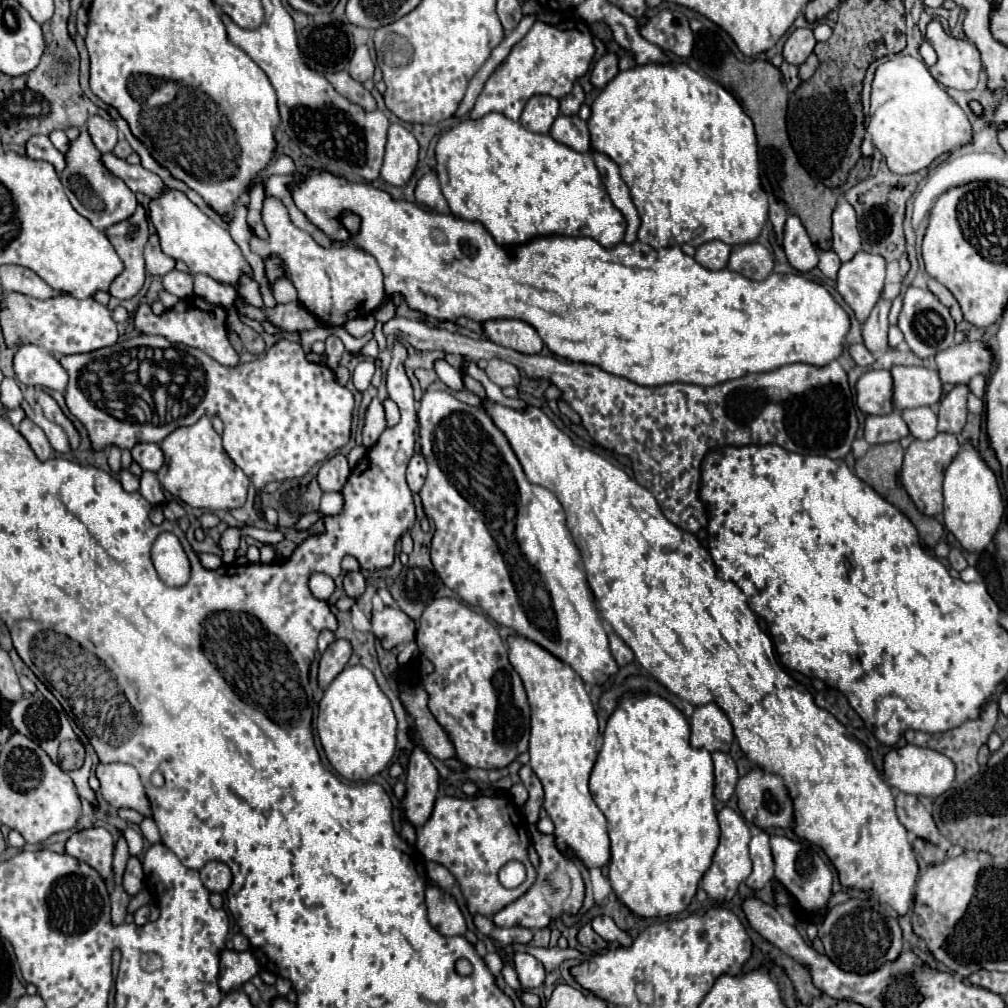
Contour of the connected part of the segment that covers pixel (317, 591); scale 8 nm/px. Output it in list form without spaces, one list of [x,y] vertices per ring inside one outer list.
[[[315,572],[315,574],[309,576],[309,588],[311,588],[311,592],[313,592],[315,598],[327,600],[327,598],[333,594],[335,584],[333,584],[333,578],[331,578],[331,576]]]

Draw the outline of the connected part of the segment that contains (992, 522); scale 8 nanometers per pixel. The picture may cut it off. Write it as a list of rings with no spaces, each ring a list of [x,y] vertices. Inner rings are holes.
[[[971,440],[961,444],[961,450],[945,470],[943,505],[944,526],[953,536],[957,536],[965,550],[985,550],[989,546],[1001,524],[1005,508],[997,478]]]

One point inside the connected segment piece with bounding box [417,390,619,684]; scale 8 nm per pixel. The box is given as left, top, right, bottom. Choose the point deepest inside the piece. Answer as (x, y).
(500, 542)

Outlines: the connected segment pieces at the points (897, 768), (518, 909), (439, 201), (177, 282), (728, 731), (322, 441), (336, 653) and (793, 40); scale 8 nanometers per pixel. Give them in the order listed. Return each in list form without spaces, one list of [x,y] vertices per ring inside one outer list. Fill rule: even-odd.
[[[907,744],[903,748],[895,748],[885,756],[885,778],[893,788],[905,794],[913,796],[927,796],[937,798],[943,792],[947,792],[953,786],[955,780],[955,766],[953,760],[947,758],[941,752],[935,752],[931,748],[919,748],[913,744]]]
[[[529,826],[529,838],[541,858],[541,864],[537,868],[537,880],[527,894],[523,894],[517,902],[511,902],[509,906],[505,906],[505,910],[499,910],[491,918],[497,928],[511,928],[511,926],[523,926],[531,930],[547,928],[555,916],[563,912],[575,914],[583,904],[583,880],[573,858],[569,854],[563,856],[555,846],[555,838],[539,834],[535,826]]]
[[[431,170],[419,178],[419,182],[415,186],[415,198],[419,204],[425,204],[427,208],[431,208],[437,214],[451,214],[449,204],[447,204],[445,196],[441,194],[435,170]]]
[[[171,270],[169,274],[163,276],[163,286],[167,292],[179,296],[179,298],[187,298],[193,292],[193,278],[187,272],[179,272],[179,270]]]
[[[717,704],[697,706],[691,716],[691,744],[709,752],[729,752],[733,742],[733,726]]]
[[[143,334],[143,336],[137,336],[137,338],[131,338],[131,340],[125,340],[125,342],[117,342],[109,348],[101,348],[101,350],[95,350],[95,352],[89,352],[89,354],[73,354],[73,356],[63,356],[61,358],[61,364],[65,366],[65,370],[69,372],[69,388],[65,392],[65,400],[67,400],[67,406],[71,410],[73,416],[77,416],[81,420],[81,424],[87,428],[89,432],[89,438],[91,438],[91,444],[93,448],[97,450],[103,450],[111,444],[119,446],[121,450],[123,448],[133,448],[137,442],[161,442],[165,436],[169,436],[173,430],[181,428],[181,426],[191,426],[195,424],[201,416],[219,416],[225,424],[225,430],[223,430],[223,448],[227,452],[227,456],[249,476],[249,480],[253,482],[253,486],[257,488],[257,498],[261,496],[261,488],[269,482],[275,482],[275,480],[289,480],[289,478],[301,478],[303,474],[307,474],[315,464],[323,462],[325,458],[329,458],[333,452],[337,452],[339,448],[343,448],[349,438],[351,438],[351,420],[353,420],[353,406],[355,406],[355,398],[353,398],[353,392],[345,386],[341,386],[337,380],[335,380],[335,374],[329,366],[325,364],[315,364],[315,362],[309,362],[305,358],[305,352],[301,348],[299,342],[291,342],[287,338],[281,338],[277,340],[267,354],[263,354],[259,360],[253,360],[253,362],[241,362],[237,364],[235,368],[229,368],[229,366],[223,366],[219,364],[217,360],[213,360],[209,354],[205,354],[203,350],[197,350],[197,348],[191,348],[191,346],[185,346],[185,344],[171,344],[169,340],[165,340],[163,336],[149,336],[149,334]]]
[[[335,640],[327,646],[327,650],[321,654],[321,660],[319,660],[319,686],[323,690],[347,666],[351,654],[353,654],[353,648],[349,640]]]
[[[795,28],[783,48],[785,62],[797,64],[797,66],[803,64],[807,60],[807,56],[813,52],[815,44],[817,44],[817,40],[815,40],[811,28]]]

